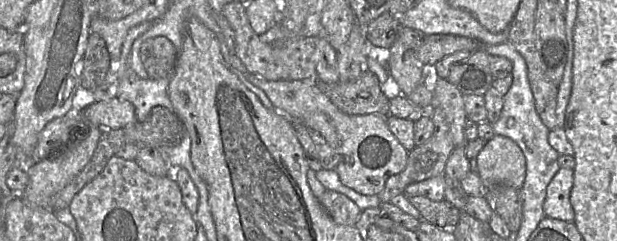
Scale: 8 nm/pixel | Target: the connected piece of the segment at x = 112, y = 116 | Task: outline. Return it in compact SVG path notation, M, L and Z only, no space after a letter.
M117 97L93 102L82 111L82 116L103 129L122 128L137 120L134 106Z

